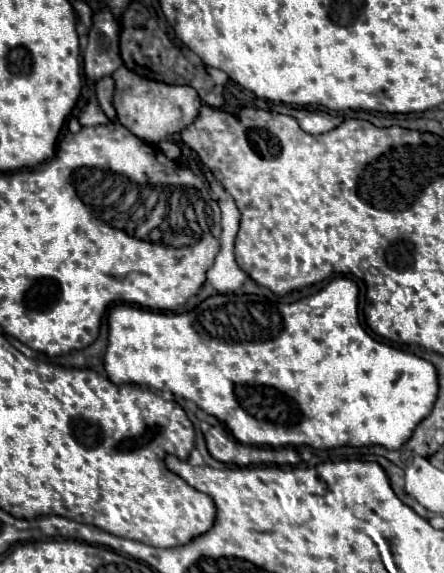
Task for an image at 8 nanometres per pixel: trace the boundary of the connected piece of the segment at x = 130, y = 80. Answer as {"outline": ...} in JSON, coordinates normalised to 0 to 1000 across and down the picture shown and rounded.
{"outline":[[[282,113],[255,127],[255,138],[264,148],[255,183],[264,190],[268,215],[336,253],[358,253],[381,236],[408,232],[448,201],[453,173],[435,152],[399,152],[318,138],[313,131],[300,131],[300,124],[291,124]]]}

